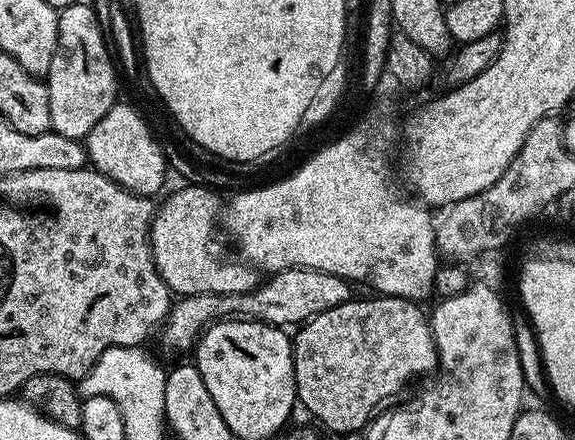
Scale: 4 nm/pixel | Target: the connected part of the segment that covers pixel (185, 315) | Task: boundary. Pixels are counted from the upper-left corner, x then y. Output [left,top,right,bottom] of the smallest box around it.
[161,266,352,350]

